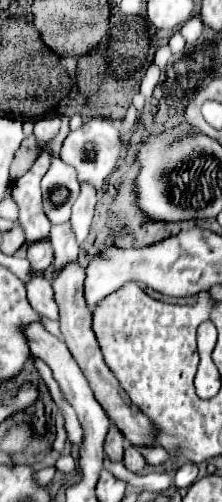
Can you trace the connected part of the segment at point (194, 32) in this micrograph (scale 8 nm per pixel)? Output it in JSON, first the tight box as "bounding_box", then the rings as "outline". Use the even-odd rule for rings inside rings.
{"bounding_box":[181,16,203,44],"outline":[[[193,16],[183,28],[181,28],[181,36],[185,38],[185,44],[193,44],[203,32],[203,26],[201,26],[201,20],[199,16]]]}

